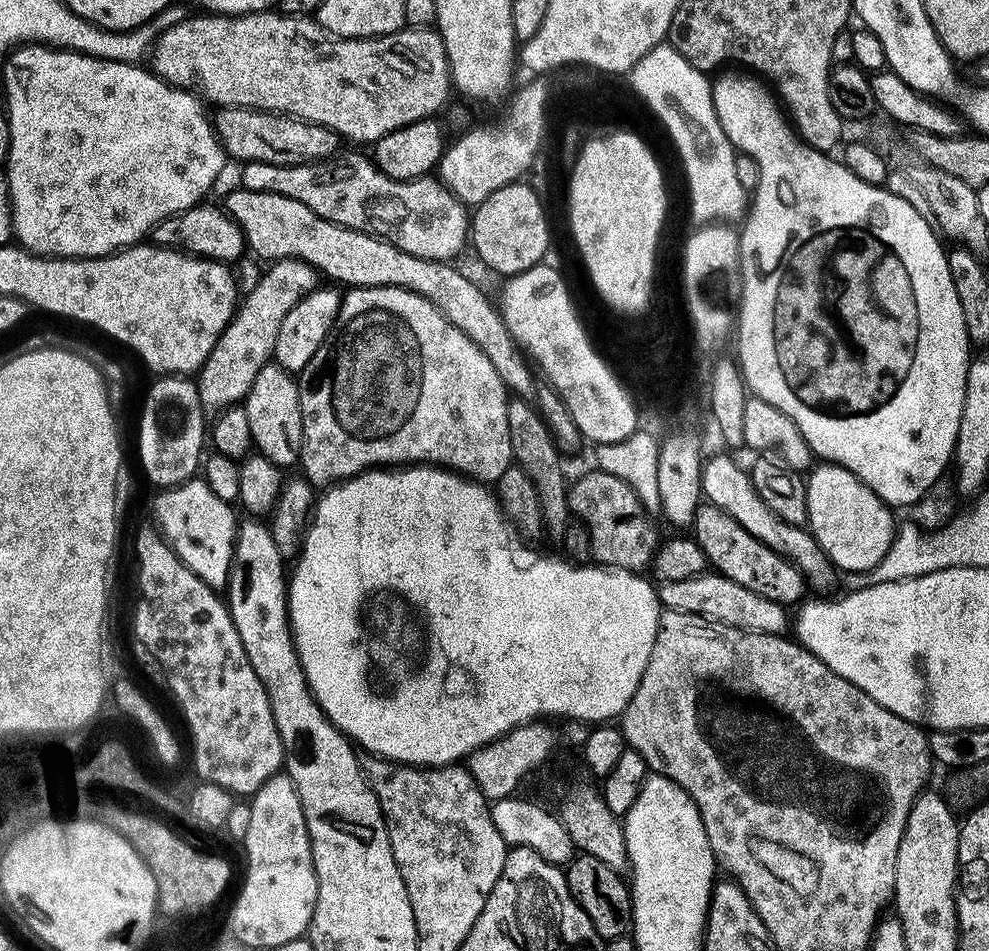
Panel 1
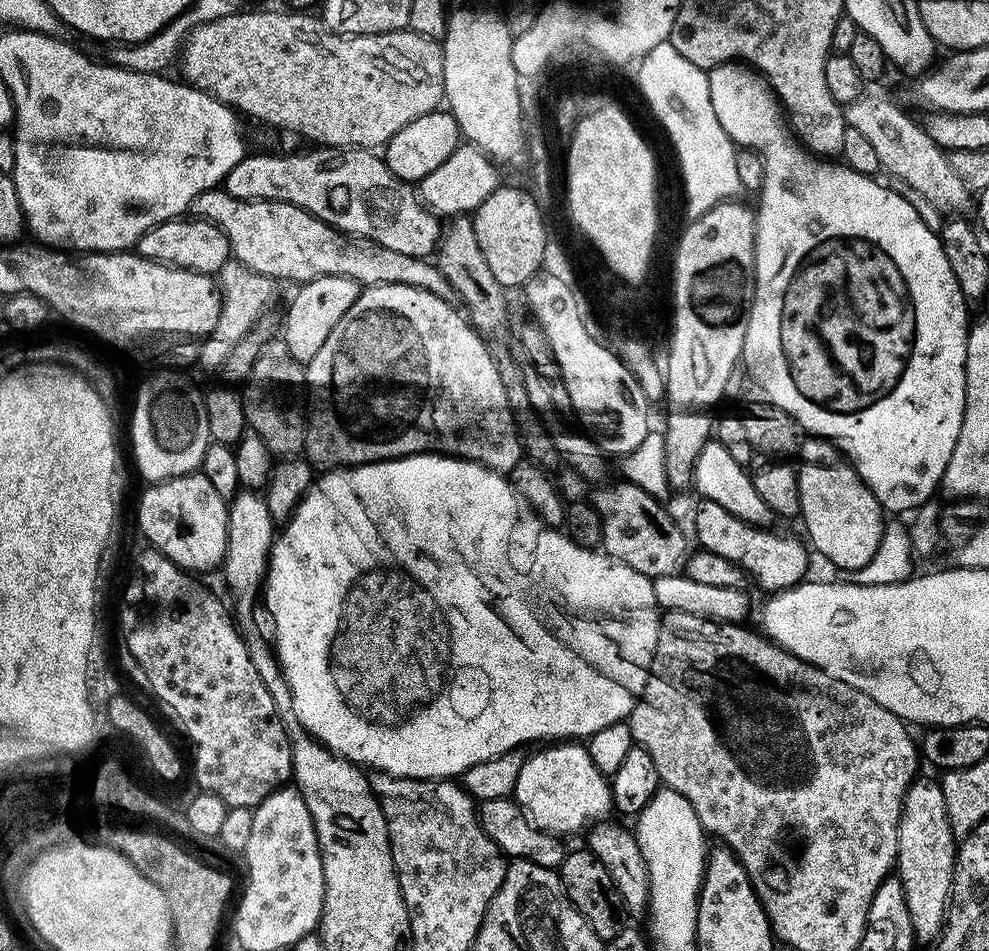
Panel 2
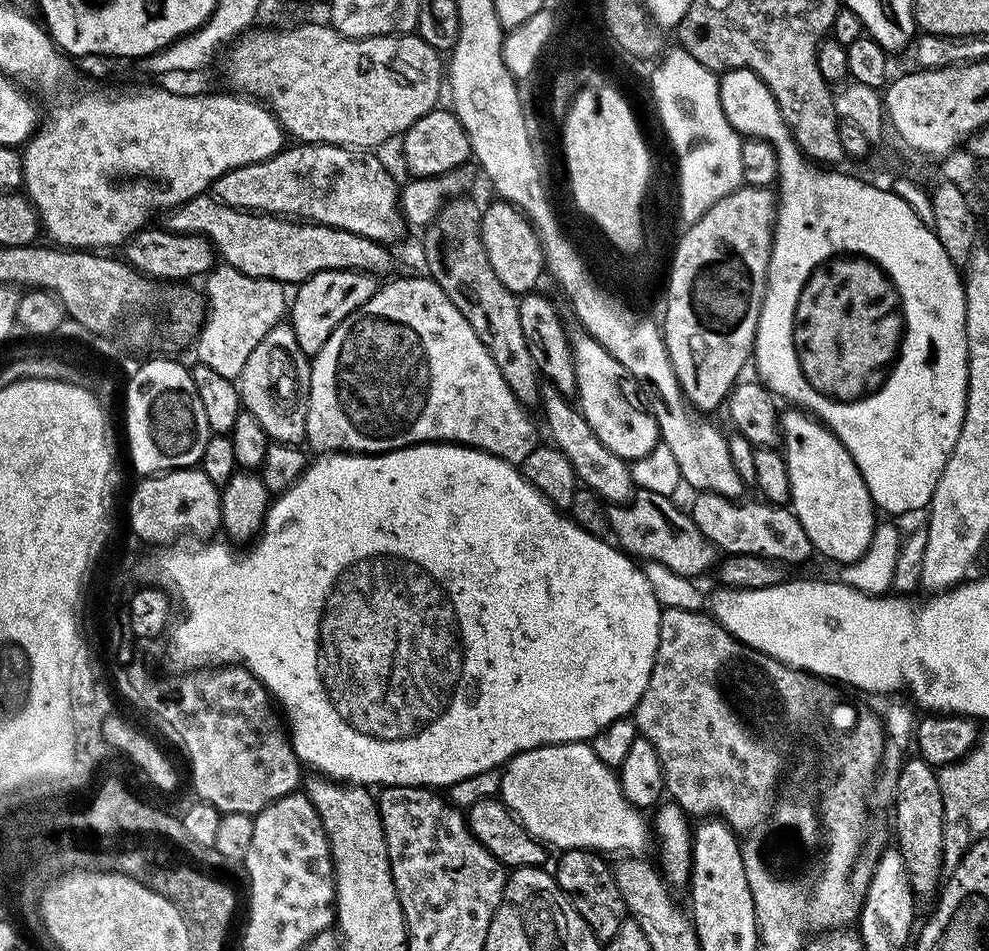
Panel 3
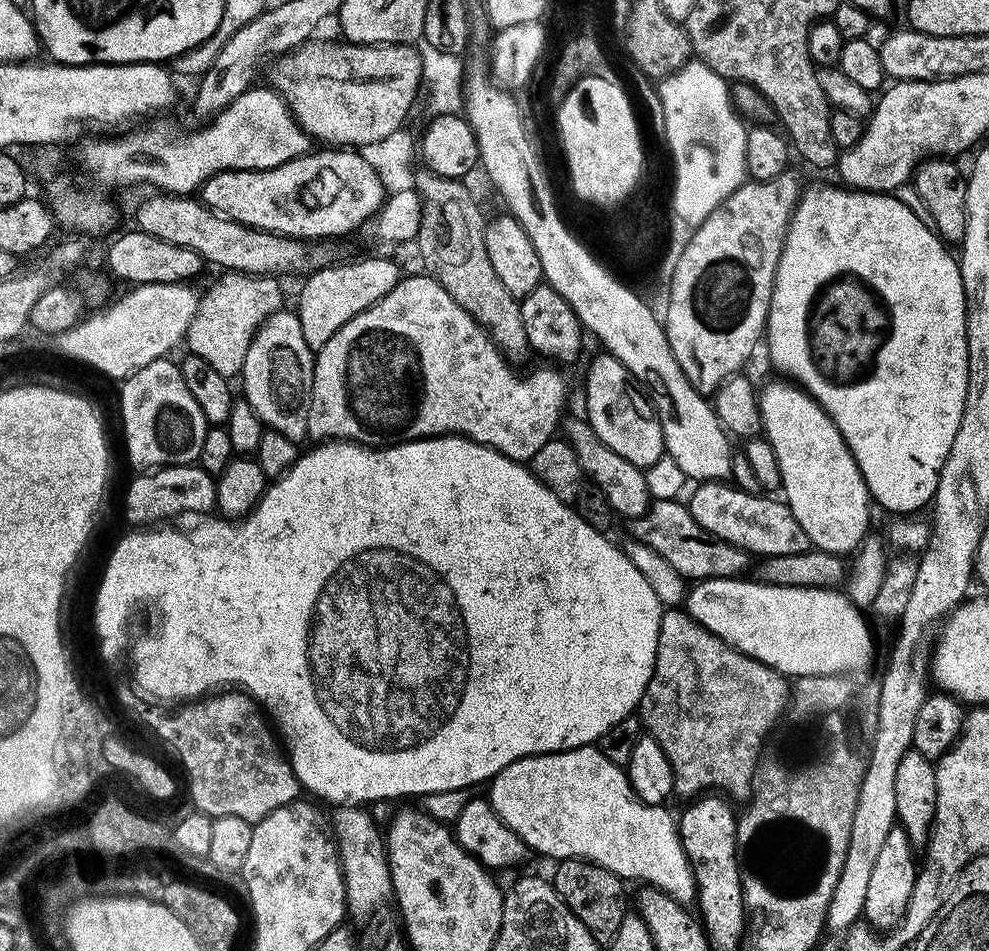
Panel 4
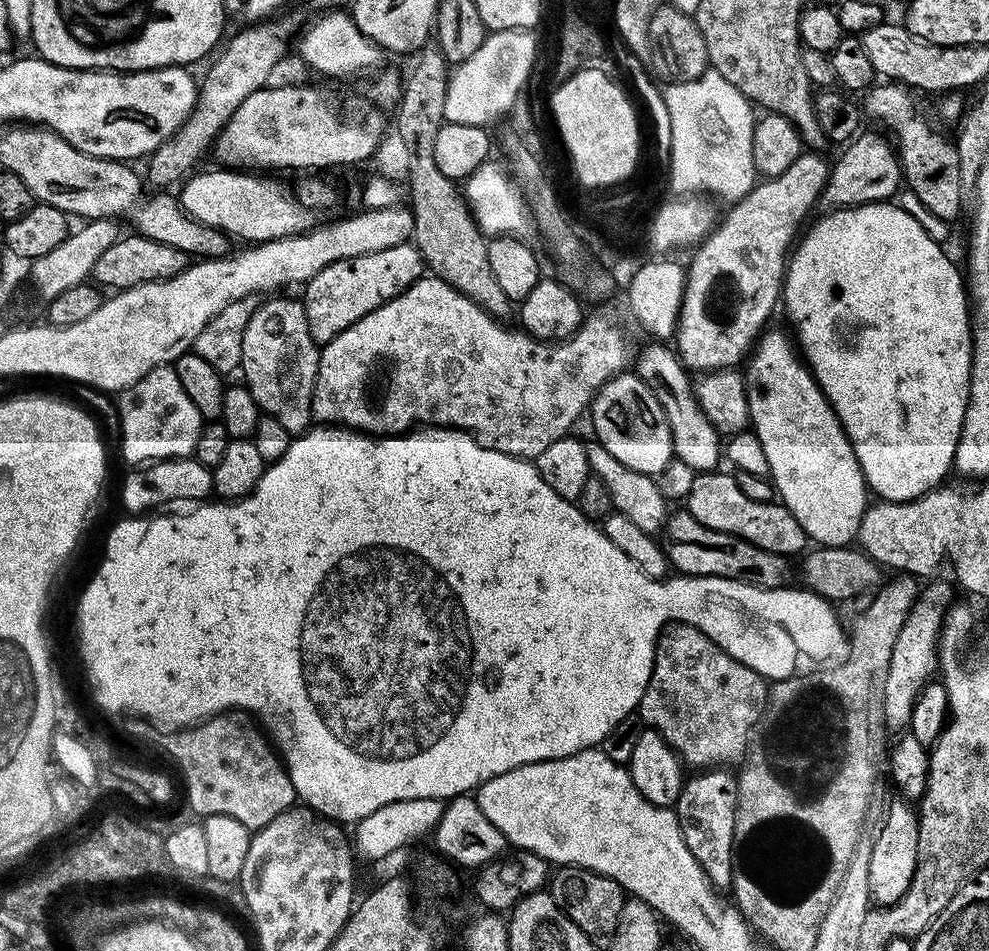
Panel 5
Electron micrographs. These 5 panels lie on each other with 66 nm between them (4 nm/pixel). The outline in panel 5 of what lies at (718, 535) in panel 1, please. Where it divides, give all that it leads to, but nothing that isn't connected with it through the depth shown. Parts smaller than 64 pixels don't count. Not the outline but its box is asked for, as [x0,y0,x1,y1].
[686,470,810,558]

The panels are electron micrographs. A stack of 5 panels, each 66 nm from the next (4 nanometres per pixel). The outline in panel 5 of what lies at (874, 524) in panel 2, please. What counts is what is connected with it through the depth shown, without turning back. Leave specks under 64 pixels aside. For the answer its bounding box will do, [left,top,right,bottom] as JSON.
[744,332,870,548]

